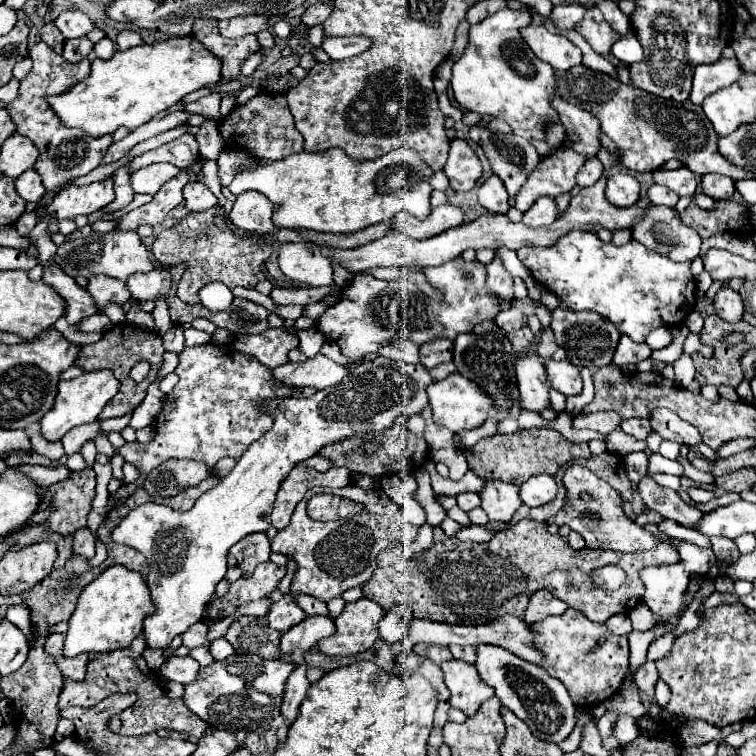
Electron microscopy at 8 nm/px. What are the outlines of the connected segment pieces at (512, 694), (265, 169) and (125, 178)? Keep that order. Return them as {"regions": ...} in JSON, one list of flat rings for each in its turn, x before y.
{"regions":[[[478,644,476,654,476,668,480,672,480,678,496,690,496,696,504,706,508,706,518,718,522,718,530,726,534,736,554,744,570,736,570,732,574,730,576,706,560,680,552,678,544,668,520,660,500,646]],[[330,148,316,154,292,154,284,160,238,172,228,188,234,196,249,190,264,194,274,204,272,222,276,228,350,234,378,222,390,222,402,210,416,218,426,218,430,214,432,188,426,182,430,174,434,172,410,148,394,150,374,162,356,162,342,150]],[[128,166,118,168,118,192,116,192,116,200,110,202,108,206,104,206,102,210,96,210,94,214,88,214,88,222,94,224,98,220,102,220,108,214,114,214,118,210,124,210,130,202,132,202,132,188,130,188,130,174,128,174]]]}

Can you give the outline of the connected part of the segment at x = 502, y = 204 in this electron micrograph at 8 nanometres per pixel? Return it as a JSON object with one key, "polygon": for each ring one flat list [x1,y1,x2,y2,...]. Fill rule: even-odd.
{"polygon":[[490,176,488,180,482,182,478,188,478,202,492,214,506,214,510,204,508,204,508,192,498,176]]}

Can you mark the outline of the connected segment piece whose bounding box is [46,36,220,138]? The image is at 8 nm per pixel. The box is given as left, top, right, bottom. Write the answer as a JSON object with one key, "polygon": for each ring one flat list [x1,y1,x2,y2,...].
{"polygon":[[194,36,170,38,154,46,136,46,114,52,110,60,94,58,90,76,62,94,46,96,48,106,66,128,80,128,92,138,112,134,120,126,130,130,146,124,154,114,178,104,188,92,212,86,220,80,220,60]]}

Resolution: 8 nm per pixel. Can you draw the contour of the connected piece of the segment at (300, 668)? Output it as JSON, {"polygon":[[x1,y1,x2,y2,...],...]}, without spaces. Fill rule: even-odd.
{"polygon":[[298,664,294,672,288,676,286,686,284,686,284,698,282,698,282,716,286,718,286,726,294,722,294,716,298,712,298,706,302,704,306,690,310,686,310,680,306,678,306,664]]}

